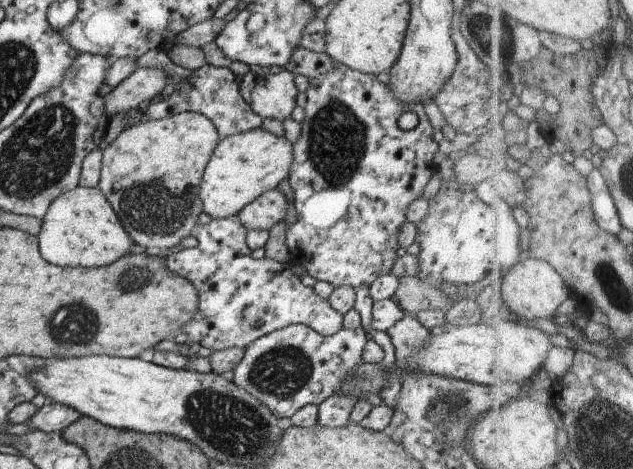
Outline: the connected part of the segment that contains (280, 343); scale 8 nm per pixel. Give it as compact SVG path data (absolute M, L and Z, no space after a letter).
M292 324L247 347L232 381L261 401L277 418L291 418L301 407L308 404L318 407L334 393L333 389L363 362L368 340L363 327L357 330L342 328L334 335L321 336L308 326Z

